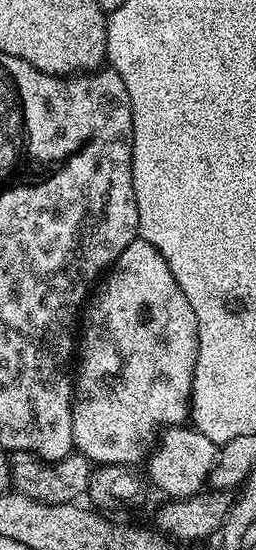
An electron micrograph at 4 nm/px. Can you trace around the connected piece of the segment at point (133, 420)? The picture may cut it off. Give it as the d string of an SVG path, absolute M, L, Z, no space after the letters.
M136 239L120 251L112 268L105 274L106 286L98 293L94 302L89 302L84 316L80 321L80 348L76 353L76 376L73 378L74 402L72 403L72 439L74 448L83 453L88 460L98 465L132 465L137 466L147 460L156 438L159 436L160 427L181 426L190 416L190 392L192 391L192 379L196 367L196 355L198 354L198 324L196 315L192 311L192 303L180 291L180 283L168 271L168 263L164 263L164 255L152 247L152 243Z

